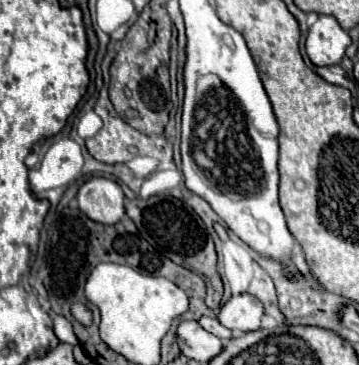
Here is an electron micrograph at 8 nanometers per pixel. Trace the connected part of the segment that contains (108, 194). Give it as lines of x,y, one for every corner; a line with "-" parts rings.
91,177
77,193
79,209
93,221
115,225
125,215
125,195
117,181

